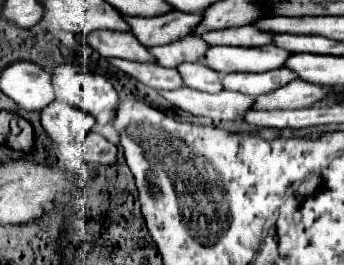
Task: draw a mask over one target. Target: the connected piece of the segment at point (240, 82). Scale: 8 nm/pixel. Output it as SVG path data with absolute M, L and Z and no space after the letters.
M279 68L279 70L271 70L263 74L227 74L223 80L223 86L227 90L235 90L241 94L263 96L293 80L297 80L297 74L293 70Z

